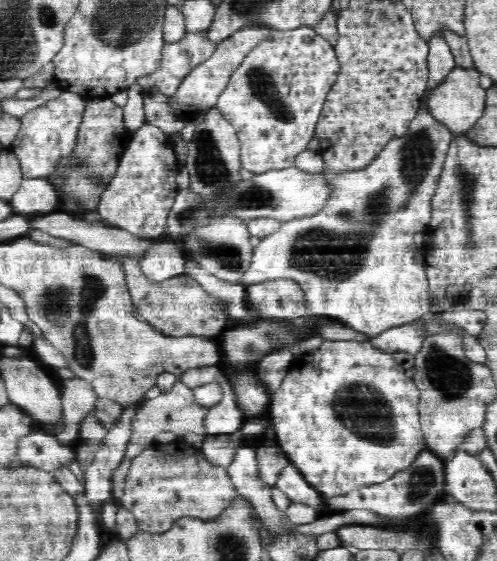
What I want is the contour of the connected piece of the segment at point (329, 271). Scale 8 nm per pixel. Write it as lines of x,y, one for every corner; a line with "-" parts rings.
425,102
421,104
421,110
418,111
418,117
410,123
410,131
406,135
393,139
392,142
386,145
382,154
362,171
354,171
354,173
344,175
334,175
334,181
328,183
329,196
321,207
320,211
314,215
304,216
301,218
292,218
288,221
282,222
281,226
268,237
260,240
257,247
254,248
254,253
250,267
246,271
244,285
261,282
267,279
276,278
292,278
298,282
306,296
307,315
308,316
328,316
331,318
338,318
345,320
348,325
351,325
358,331
367,333
372,339
377,340
381,331
389,327
396,327
403,323
418,319
424,314
428,313
427,299
429,298
429,281
427,278
425,263
422,261
420,250
414,244
412,236
415,233
425,233
432,223
433,218
433,199
437,194
439,179
446,163
446,159
451,149
452,142
455,135
446,126
443,126
439,121
436,121
425,109

